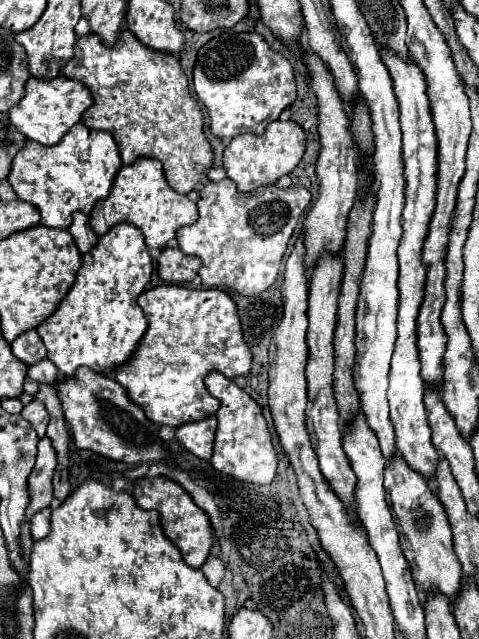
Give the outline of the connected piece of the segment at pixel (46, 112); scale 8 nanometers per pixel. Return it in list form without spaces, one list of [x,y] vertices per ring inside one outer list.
[[[58,76],[54,80],[36,80],[30,78],[26,82],[26,96],[8,112],[10,122],[28,138],[42,146],[58,144],[60,138],[80,122],[82,114],[94,104],[94,98],[90,90],[76,80],[70,80],[66,76]]]

